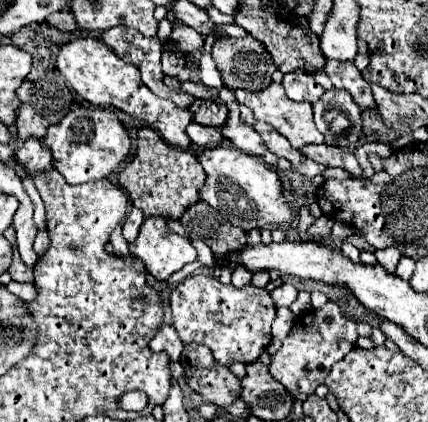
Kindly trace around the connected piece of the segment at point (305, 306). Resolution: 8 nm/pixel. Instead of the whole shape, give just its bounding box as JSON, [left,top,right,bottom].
[289,291,311,316]

